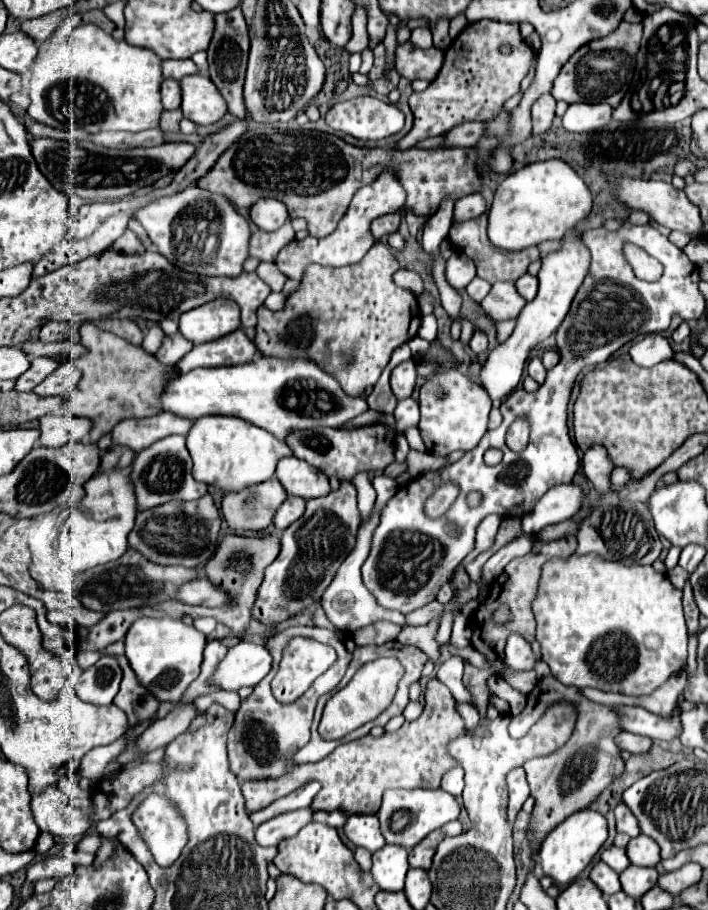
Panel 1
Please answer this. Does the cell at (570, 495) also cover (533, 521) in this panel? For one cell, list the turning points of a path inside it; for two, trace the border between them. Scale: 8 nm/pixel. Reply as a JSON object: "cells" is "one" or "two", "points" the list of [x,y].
{"cells":"one","points":[[554,513]]}

